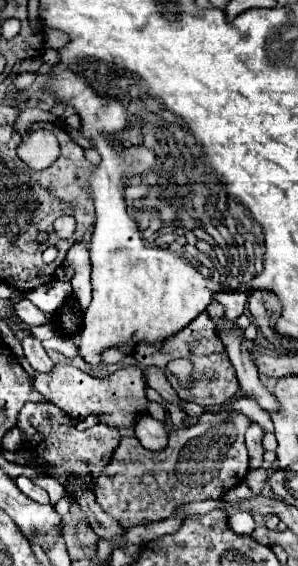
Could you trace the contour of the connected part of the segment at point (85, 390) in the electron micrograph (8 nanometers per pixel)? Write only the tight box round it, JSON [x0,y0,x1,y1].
[34,364,148,428]

